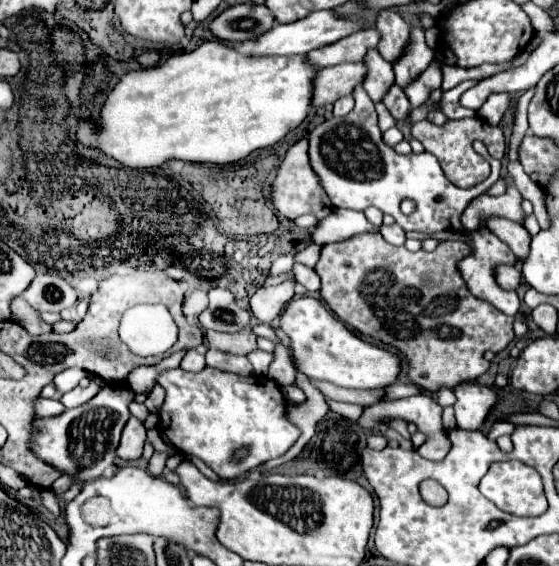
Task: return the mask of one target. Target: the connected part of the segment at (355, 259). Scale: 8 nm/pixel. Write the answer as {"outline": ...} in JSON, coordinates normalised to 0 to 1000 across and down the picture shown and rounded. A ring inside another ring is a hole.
{"outline":[[[657,412],[614,429],[581,433],[564,479],[574,489],[574,521],[589,546],[639,588],[710,617],[725,634],[732,673],[750,687],[778,691],[782,684],[810,684],[810,677],[821,677],[825,670],[853,670],[875,652],[875,638],[864,634],[864,624],[893,624],[921,597],[921,562],[896,553],[878,535],[846,525],[832,507],[832,496],[818,479],[818,458],[835,447],[839,436],[828,426],[796,426],[771,447],[735,447],[725,436],[696,433],[682,412]]]}

